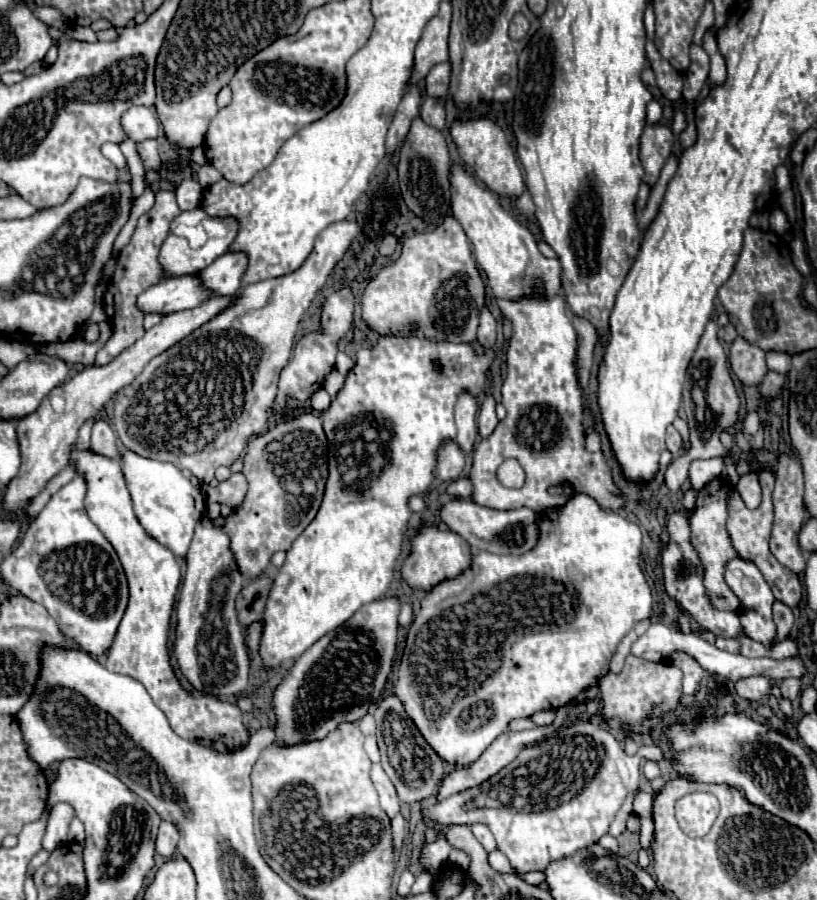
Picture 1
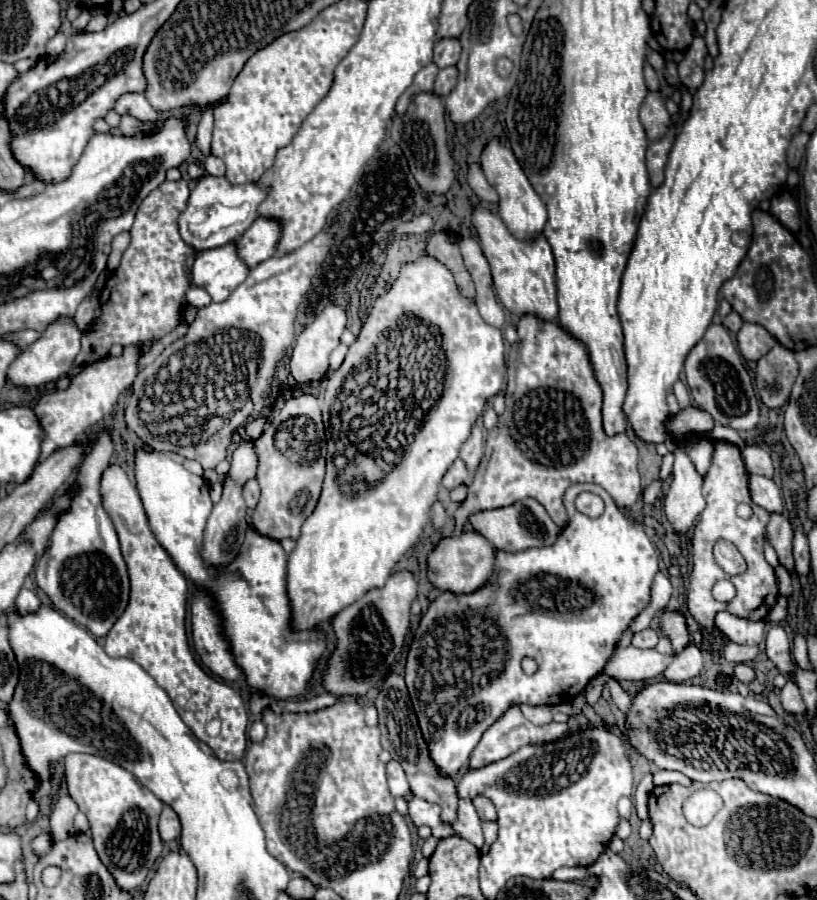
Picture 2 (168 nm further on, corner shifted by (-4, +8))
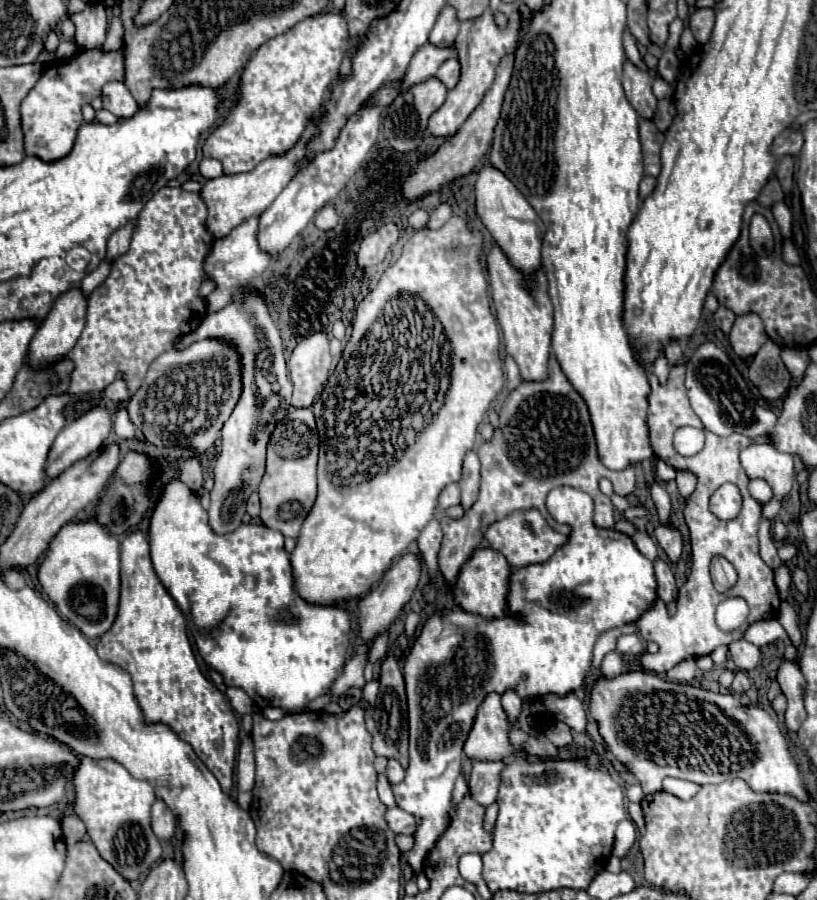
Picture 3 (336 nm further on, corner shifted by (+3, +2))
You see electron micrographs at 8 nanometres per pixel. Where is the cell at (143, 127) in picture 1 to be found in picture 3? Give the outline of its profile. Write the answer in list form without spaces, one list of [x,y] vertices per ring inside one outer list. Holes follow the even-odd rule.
[[[111,81],[103,87],[103,93],[101,93],[101,101],[103,101],[103,107],[109,109],[113,115],[117,115],[119,119],[125,119],[125,117],[131,117],[135,115],[135,111],[139,109],[137,101],[133,99],[133,95],[127,91],[127,87],[121,83],[121,81]]]

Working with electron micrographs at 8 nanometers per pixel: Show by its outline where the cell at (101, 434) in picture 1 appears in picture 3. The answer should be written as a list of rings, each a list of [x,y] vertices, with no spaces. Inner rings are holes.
[[[91,519],[69,523],[51,541],[37,579],[63,619],[87,637],[101,637],[113,625],[119,605],[119,541]]]

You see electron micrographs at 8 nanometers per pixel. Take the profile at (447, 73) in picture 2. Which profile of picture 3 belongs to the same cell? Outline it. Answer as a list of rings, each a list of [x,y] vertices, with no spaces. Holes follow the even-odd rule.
[[[453,57],[453,59],[447,59],[439,71],[437,71],[437,77],[443,79],[443,83],[447,85],[447,89],[453,89],[459,81],[459,61]]]

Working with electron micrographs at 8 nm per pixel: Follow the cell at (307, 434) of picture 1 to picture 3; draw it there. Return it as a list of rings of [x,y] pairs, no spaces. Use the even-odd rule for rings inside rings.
[[[295,409],[277,423],[271,433],[267,447],[267,471],[259,485],[261,497],[261,521],[281,531],[285,537],[299,535],[299,511],[301,525],[311,511],[317,497],[317,453],[319,453],[319,433],[315,427],[315,417],[311,409]]]

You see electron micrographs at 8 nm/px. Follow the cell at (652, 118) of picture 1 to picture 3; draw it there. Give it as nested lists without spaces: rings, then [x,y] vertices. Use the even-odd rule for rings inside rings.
[[[625,29],[625,33],[623,33],[623,47],[625,47],[625,55],[627,55],[627,59],[631,59],[631,63],[635,63],[639,69],[647,69],[647,65],[641,61],[641,55],[639,55],[639,49],[637,49],[637,41],[629,33],[629,29]]]

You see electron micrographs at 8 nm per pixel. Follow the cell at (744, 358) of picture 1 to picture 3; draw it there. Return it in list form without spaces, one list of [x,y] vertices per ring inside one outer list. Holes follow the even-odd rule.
[[[745,313],[735,319],[733,329],[729,333],[729,343],[739,357],[747,359],[755,355],[765,341],[767,341],[767,333],[757,313]]]

